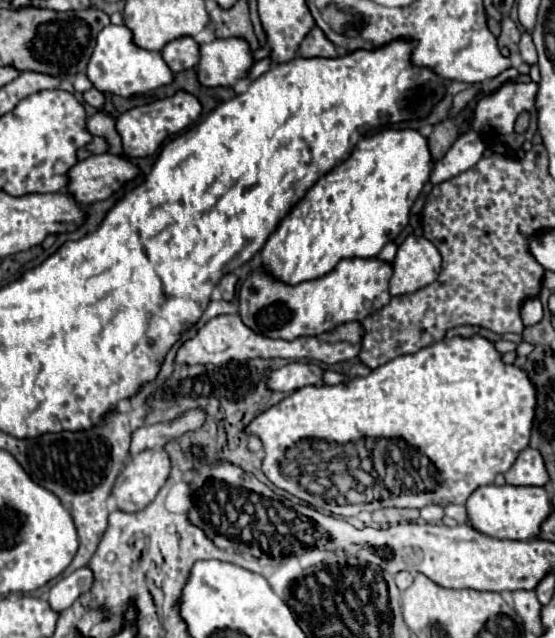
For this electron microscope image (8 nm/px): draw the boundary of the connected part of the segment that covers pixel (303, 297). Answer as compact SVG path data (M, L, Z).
M342 259L328 275L314 279L314 281L304 281L300 285L286 285L282 281L276 281L262 269L256 269L248 279L242 283L238 301L240 301L240 317L246 327L250 327L254 333L272 337L272 339L284 339L292 341L298 337L316 337L326 331L334 331L338 325L348 323L348 321L362 321L366 315L382 309L390 301L388 293L388 281L392 275L392 267L380 259Z

